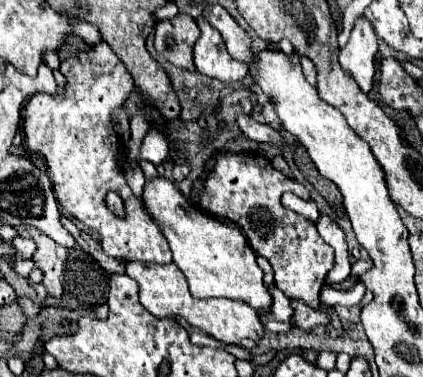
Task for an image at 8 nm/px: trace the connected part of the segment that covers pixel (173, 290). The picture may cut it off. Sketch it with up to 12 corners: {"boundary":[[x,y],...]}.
{"boundary":[[128,262],[140,304],[222,344],[260,340],[240,300],[196,300],[180,268]]}

